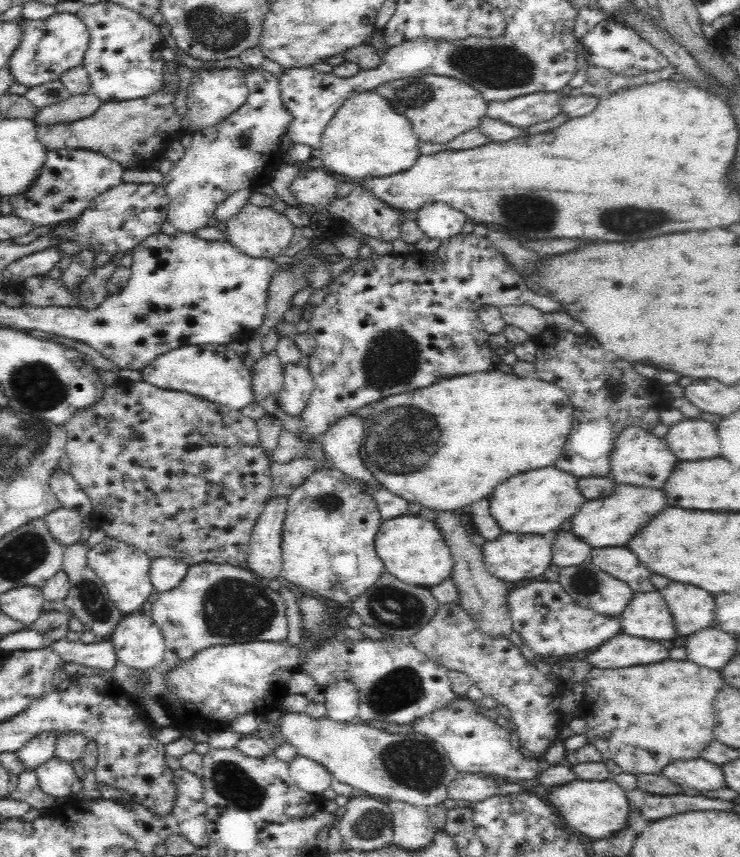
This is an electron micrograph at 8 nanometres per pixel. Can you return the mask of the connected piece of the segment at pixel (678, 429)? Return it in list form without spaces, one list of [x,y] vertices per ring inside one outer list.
[[[669,420],[669,428],[663,439],[680,461],[718,456],[720,441],[716,427],[704,420]]]

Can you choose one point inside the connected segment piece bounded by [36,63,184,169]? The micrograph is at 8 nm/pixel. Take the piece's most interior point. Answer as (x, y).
(135, 133)

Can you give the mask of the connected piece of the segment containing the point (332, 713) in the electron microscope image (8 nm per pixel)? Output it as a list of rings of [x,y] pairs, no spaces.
[[[332,683],[324,689],[326,717],[334,722],[351,723],[359,712],[358,693],[354,684]]]

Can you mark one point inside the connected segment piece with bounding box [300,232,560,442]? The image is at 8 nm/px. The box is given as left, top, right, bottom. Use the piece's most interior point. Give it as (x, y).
(391, 324)

